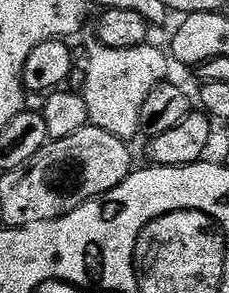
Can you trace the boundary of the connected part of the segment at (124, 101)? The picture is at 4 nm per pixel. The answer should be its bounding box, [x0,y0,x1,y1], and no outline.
[82,39,170,140]

